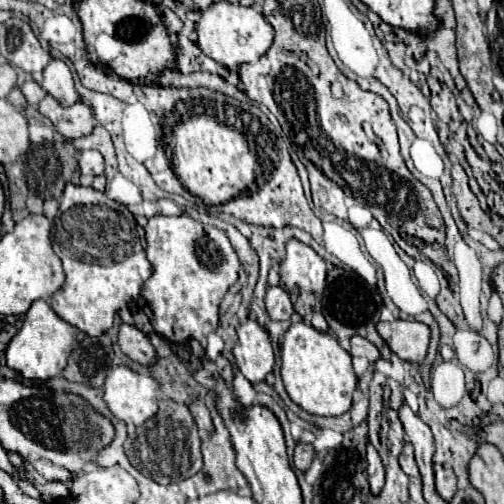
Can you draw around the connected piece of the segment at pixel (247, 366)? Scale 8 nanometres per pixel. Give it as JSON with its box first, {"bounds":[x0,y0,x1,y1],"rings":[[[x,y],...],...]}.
{"bounds":[233,318,275,384],"rings":[[[251,318],[237,328],[237,342],[233,346],[233,354],[237,368],[251,384],[263,382],[275,364],[269,332]]]}

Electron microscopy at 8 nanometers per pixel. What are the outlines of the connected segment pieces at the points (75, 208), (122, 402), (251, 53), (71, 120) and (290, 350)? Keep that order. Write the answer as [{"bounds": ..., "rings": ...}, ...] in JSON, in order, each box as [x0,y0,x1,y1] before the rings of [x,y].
[{"bounds":[51,184,153,336],"rings":[[[67,184],[67,188],[63,190],[63,196],[61,196],[61,206],[59,206],[57,218],[55,218],[55,244],[57,244],[57,246],[55,246],[55,252],[57,252],[57,256],[59,256],[61,262],[63,262],[63,270],[65,270],[67,280],[65,280],[65,284],[51,296],[51,308],[53,308],[63,320],[69,320],[69,324],[73,324],[75,328],[83,330],[85,334],[89,334],[89,336],[101,336],[103,332],[107,332],[107,330],[113,326],[113,318],[115,318],[117,310],[123,308],[123,306],[127,306],[129,300],[133,300],[133,298],[139,296],[141,284],[143,284],[143,282],[151,276],[151,272],[153,272],[153,266],[151,266],[151,262],[149,262],[147,256],[145,256],[145,232],[143,232],[143,228],[135,222],[133,214],[131,214],[125,206],[117,204],[115,200],[111,200],[105,192],[99,192],[99,190],[95,190],[93,186]]]},{"bounds":[105,366,159,426],"rings":[[[117,366],[105,380],[105,402],[125,424],[141,426],[157,414],[159,382],[149,374],[139,374],[127,366]]]},{"bounds":[195,2,275,70],"rings":[[[217,2],[203,10],[203,16],[197,22],[195,30],[199,36],[197,40],[199,48],[229,70],[237,70],[245,62],[257,62],[271,48],[275,38],[273,26],[261,12],[257,12],[251,6],[243,8],[231,2]]]},{"bounds":[39,96,93,140],"rings":[[[45,96],[39,102],[39,112],[47,116],[59,134],[73,140],[79,136],[87,136],[91,132],[91,112],[93,108],[85,102],[75,102],[73,106],[61,106],[53,96]]]},{"bounds":[281,322,357,416],"rings":[[[305,322],[293,324],[285,332],[281,344],[281,376],[291,400],[303,410],[319,416],[341,416],[349,412],[353,392],[357,390],[351,354],[341,348],[333,334],[319,332]]]}]

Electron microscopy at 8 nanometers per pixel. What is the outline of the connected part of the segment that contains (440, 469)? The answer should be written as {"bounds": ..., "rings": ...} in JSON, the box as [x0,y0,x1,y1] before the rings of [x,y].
{"bounds":[435,464,457,502],"rings":[[[435,464],[435,486],[437,486],[439,496],[449,502],[453,498],[453,494],[457,492],[455,472],[451,468],[445,468],[441,464]]]}

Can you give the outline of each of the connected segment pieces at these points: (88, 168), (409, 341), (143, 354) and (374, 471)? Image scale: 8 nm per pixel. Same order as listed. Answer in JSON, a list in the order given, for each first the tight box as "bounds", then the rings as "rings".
[{"bounds":[79,150,105,176],"rings":[[[83,150],[79,154],[79,166],[83,176],[99,176],[105,172],[103,156],[97,150]]]},{"bounds":[377,320,429,364],"rings":[[[393,320],[377,324],[377,332],[387,342],[391,352],[411,364],[421,364],[429,346],[429,328],[421,322]]]},{"bounds":[119,326,155,364],"rings":[[[119,326],[119,348],[123,350],[123,354],[139,364],[151,364],[155,360],[155,348],[137,326]]]},{"bounds":[367,444,385,496],"rings":[[[367,444],[367,474],[369,474],[369,486],[371,486],[371,492],[373,496],[379,496],[379,492],[383,490],[383,484],[385,484],[385,470],[383,470],[383,464],[381,464],[381,458],[377,456],[377,450]]]}]

